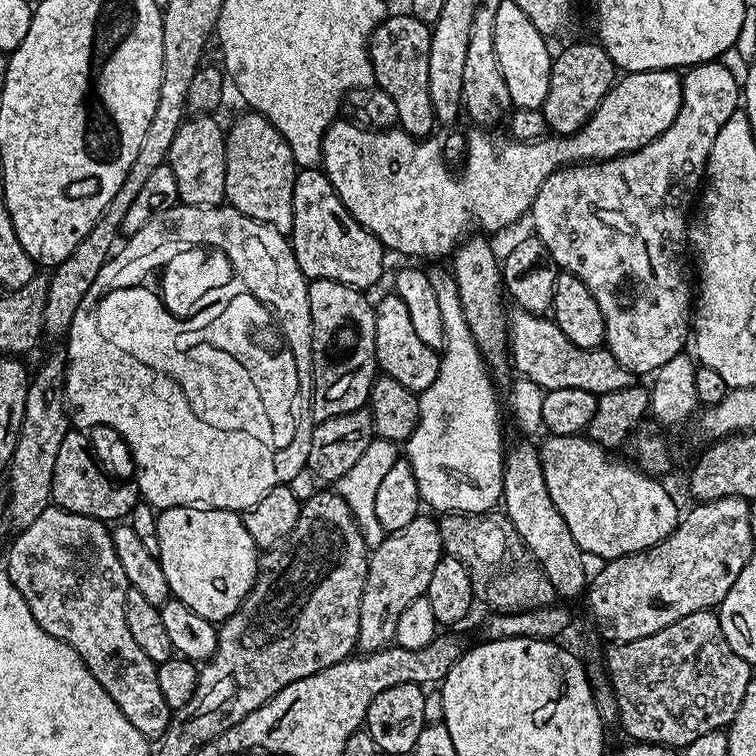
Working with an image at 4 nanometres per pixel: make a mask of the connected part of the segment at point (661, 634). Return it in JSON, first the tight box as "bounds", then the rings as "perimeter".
{"bounds":[606,610,754,750],"perimeter":[[[712,610],[686,614],[686,618],[678,618],[678,622],[670,622],[670,626],[658,630],[658,634],[650,634],[646,638],[638,638],[629,644],[616,644],[613,649],[613,652],[608,656],[608,660],[606,659],[606,671],[608,680],[612,684],[612,693],[618,702],[619,727],[624,727],[625,734],[632,736],[628,738],[633,741],[646,744],[663,744],[665,748],[673,750],[687,748],[690,742],[694,742],[694,738],[702,738],[702,734],[710,734],[711,732],[727,729],[728,723],[734,718],[734,714],[738,714],[738,706],[742,706],[742,698],[746,695],[746,686],[754,674],[753,665],[746,663],[738,654],[734,654],[734,650],[730,650],[730,642],[726,642],[726,634],[722,634],[720,617]]]}

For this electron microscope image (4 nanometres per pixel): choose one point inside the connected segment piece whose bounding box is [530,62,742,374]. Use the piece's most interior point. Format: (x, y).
(621, 225)

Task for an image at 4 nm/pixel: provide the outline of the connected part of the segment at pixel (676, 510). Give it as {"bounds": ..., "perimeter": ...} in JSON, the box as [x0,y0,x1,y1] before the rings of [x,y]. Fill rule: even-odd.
{"bounds":[538,434,682,562],"perimeter":[[[581,434],[578,436],[554,436],[549,435],[548,441],[543,445],[539,445],[538,451],[540,461],[542,462],[542,474],[546,478],[546,490],[550,490],[550,502],[554,502],[554,506],[558,506],[558,514],[562,514],[562,522],[566,522],[566,526],[570,526],[570,534],[574,534],[574,542],[578,542],[578,546],[589,557],[597,556],[600,562],[616,560],[619,556],[629,556],[635,552],[646,550],[650,546],[654,546],[658,542],[662,542],[672,531],[680,525],[682,519],[682,508],[676,505],[676,500],[659,484],[655,475],[649,474],[639,467],[631,468],[628,464],[612,464],[609,449],[602,447],[601,444],[596,444],[588,439],[587,435]]]}

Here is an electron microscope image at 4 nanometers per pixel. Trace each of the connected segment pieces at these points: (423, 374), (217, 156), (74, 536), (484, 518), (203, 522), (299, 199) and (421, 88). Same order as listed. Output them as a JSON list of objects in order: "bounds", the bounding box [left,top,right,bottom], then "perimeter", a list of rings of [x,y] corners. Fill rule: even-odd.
[{"bounds":[374,294,440,392],"perimeter":[[[388,294],[374,304],[376,310],[376,363],[383,375],[394,378],[394,382],[402,382],[412,392],[424,392],[438,378],[440,358],[437,349],[426,346],[414,334],[414,326],[410,323],[410,313],[406,310],[406,302],[394,294]]]},{"bounds":[167,114,226,208],"perimeter":[[[212,114],[193,115],[181,124],[174,142],[170,142],[167,164],[174,170],[178,182],[178,201],[199,208],[211,208],[225,203],[226,132]]]},{"bounds":[6,506,170,738],"perimeter":[[[49,506],[19,533],[8,552],[6,571],[10,582],[18,586],[18,594],[26,598],[30,614],[54,638],[66,642],[86,662],[90,674],[98,678],[98,686],[118,702],[118,710],[126,714],[130,726],[134,726],[143,736],[159,738],[164,735],[170,719],[166,698],[158,686],[156,664],[146,658],[146,653],[138,647],[138,642],[126,630],[126,594],[128,579],[118,554],[114,554],[114,542],[109,525],[103,520],[95,520],[82,514],[67,512],[64,508]]]},{"bounds":[438,511,556,612],"perimeter":[[[503,511],[447,513],[438,523],[444,552],[467,566],[477,603],[482,602],[496,612],[524,612],[555,603],[556,591]]]},{"bounds":[157,508,258,622],"perimeter":[[[166,508],[157,515],[158,557],[166,574],[169,593],[186,602],[194,614],[213,622],[223,622],[238,610],[246,594],[254,586],[258,571],[258,549],[254,538],[246,530],[241,513],[225,508]]]},{"bounds":[290,167,386,290],"perimeter":[[[319,167],[302,168],[294,182],[294,222],[290,233],[292,252],[309,280],[333,280],[351,288],[369,290],[384,272],[386,249],[373,232],[367,232],[346,210]]]},{"bounds":[368,14,438,138],"perimeter":[[[389,14],[372,32],[368,57],[372,63],[372,79],[381,92],[390,94],[398,110],[397,125],[417,138],[428,138],[438,128],[434,106],[430,102],[430,38],[432,28],[410,14]]]}]

